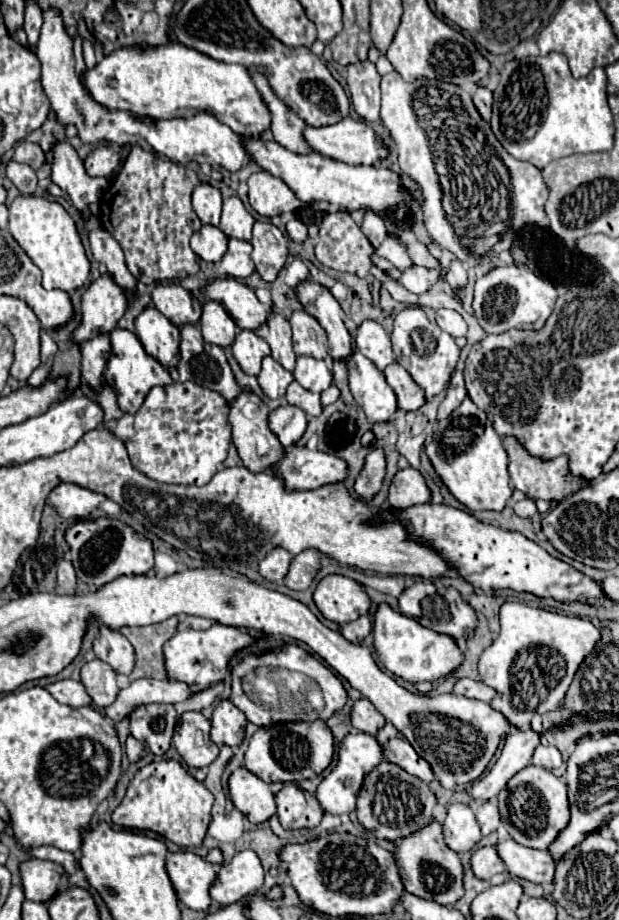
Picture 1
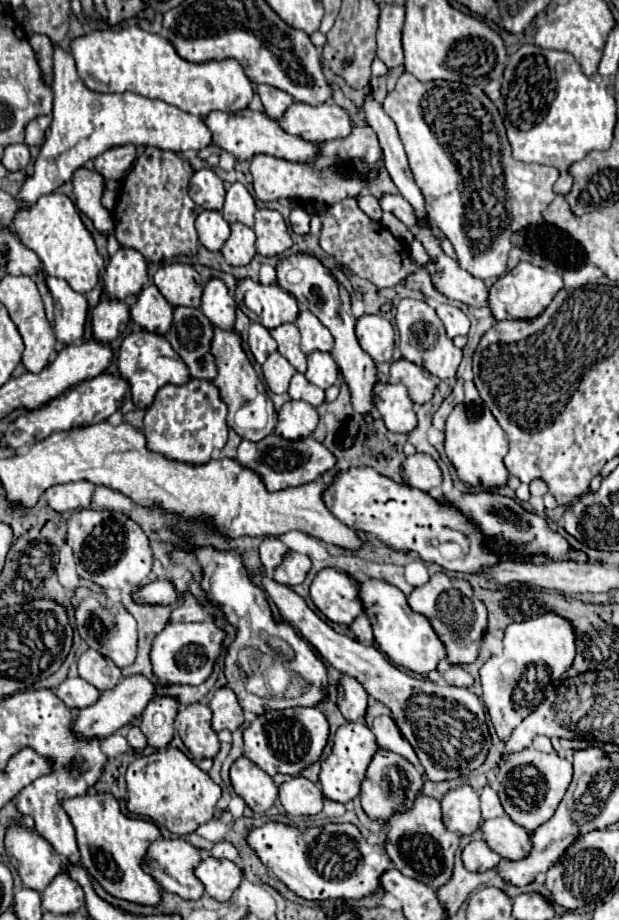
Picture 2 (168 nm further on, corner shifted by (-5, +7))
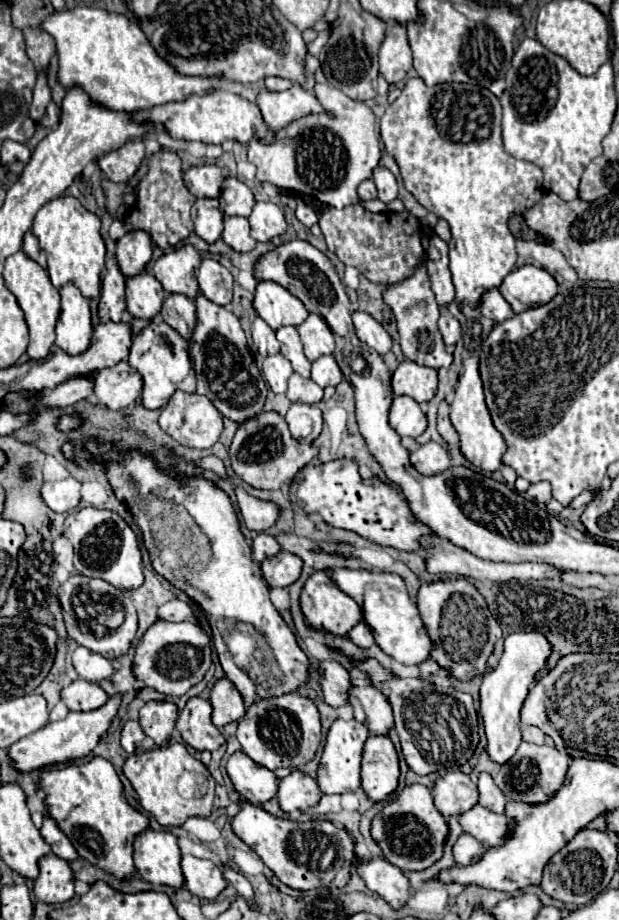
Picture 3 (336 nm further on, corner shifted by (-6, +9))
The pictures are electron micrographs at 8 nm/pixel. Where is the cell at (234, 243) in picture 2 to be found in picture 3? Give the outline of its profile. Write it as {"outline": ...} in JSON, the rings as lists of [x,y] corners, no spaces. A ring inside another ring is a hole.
{"outline":[[[226,217],[222,239],[236,253],[248,253],[256,247],[256,241],[250,237],[250,225],[244,217]]]}

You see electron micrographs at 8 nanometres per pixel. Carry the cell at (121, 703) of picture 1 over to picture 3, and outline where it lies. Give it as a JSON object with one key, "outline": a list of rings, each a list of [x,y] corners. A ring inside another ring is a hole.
{"outline":[[[122,693],[110,695],[108,701],[92,711],[78,711],[78,713],[68,713],[68,717],[60,719],[60,721],[50,721],[44,729],[30,733],[26,737],[22,737],[20,741],[16,741],[10,749],[8,749],[8,757],[14,765],[14,769],[18,769],[20,773],[30,773],[42,767],[50,767],[50,765],[60,765],[60,763],[70,763],[70,761],[78,761],[86,755],[92,753],[92,749],[98,745],[100,737],[106,735],[106,731],[110,729],[112,719],[116,717],[118,709],[120,709],[120,701],[122,701]]]}

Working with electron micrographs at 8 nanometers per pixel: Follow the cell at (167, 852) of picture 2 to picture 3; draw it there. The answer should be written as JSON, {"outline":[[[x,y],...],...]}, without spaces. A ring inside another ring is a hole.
{"outline":[[[148,829],[134,841],[134,865],[142,879],[152,885],[166,885],[172,889],[184,887],[182,875],[182,853],[178,847],[178,837],[170,831],[154,833]]]}

